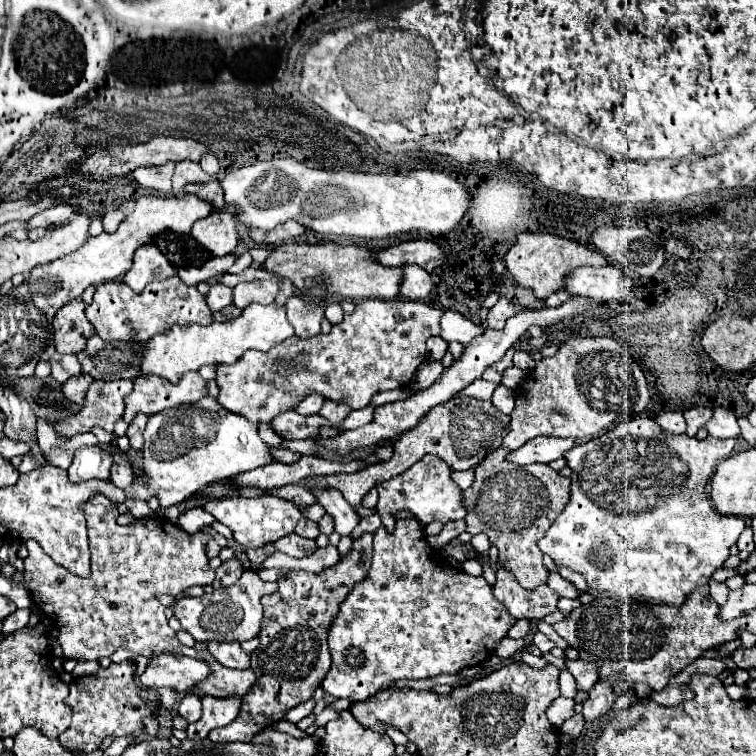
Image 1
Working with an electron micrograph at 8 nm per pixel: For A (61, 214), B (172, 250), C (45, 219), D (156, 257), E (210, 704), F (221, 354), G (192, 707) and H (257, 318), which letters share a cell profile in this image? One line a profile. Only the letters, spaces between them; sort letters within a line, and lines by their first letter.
A C
B
D
E
F H
G

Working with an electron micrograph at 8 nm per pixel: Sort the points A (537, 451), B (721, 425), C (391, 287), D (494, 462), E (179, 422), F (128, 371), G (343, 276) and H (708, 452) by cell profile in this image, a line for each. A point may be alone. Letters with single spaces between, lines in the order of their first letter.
A
B
C G
D
E
F
H

